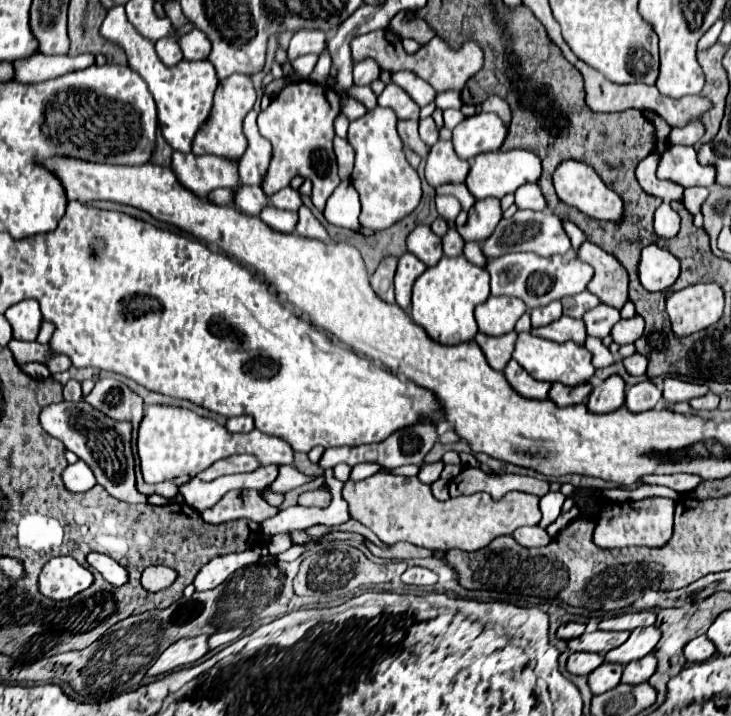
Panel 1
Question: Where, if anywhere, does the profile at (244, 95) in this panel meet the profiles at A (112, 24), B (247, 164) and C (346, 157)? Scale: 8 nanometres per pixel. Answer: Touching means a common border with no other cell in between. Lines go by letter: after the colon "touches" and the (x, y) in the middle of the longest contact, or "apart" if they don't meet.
A: touches (205, 121)
B: touches (245, 134)
C: apart

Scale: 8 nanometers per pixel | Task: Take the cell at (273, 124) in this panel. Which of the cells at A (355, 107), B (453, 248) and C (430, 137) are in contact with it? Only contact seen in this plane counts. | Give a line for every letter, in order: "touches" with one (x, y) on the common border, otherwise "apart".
A: touches (340, 104)
B: apart
C: apart

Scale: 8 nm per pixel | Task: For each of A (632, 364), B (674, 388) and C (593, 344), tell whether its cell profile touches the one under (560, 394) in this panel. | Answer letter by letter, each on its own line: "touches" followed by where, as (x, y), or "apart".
A: apart
B: apart
C: apart

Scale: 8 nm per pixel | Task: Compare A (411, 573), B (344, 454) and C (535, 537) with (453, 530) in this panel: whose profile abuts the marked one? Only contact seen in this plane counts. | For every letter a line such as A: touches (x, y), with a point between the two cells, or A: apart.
A: apart
B: touches (423, 482)
C: touches (524, 526)

